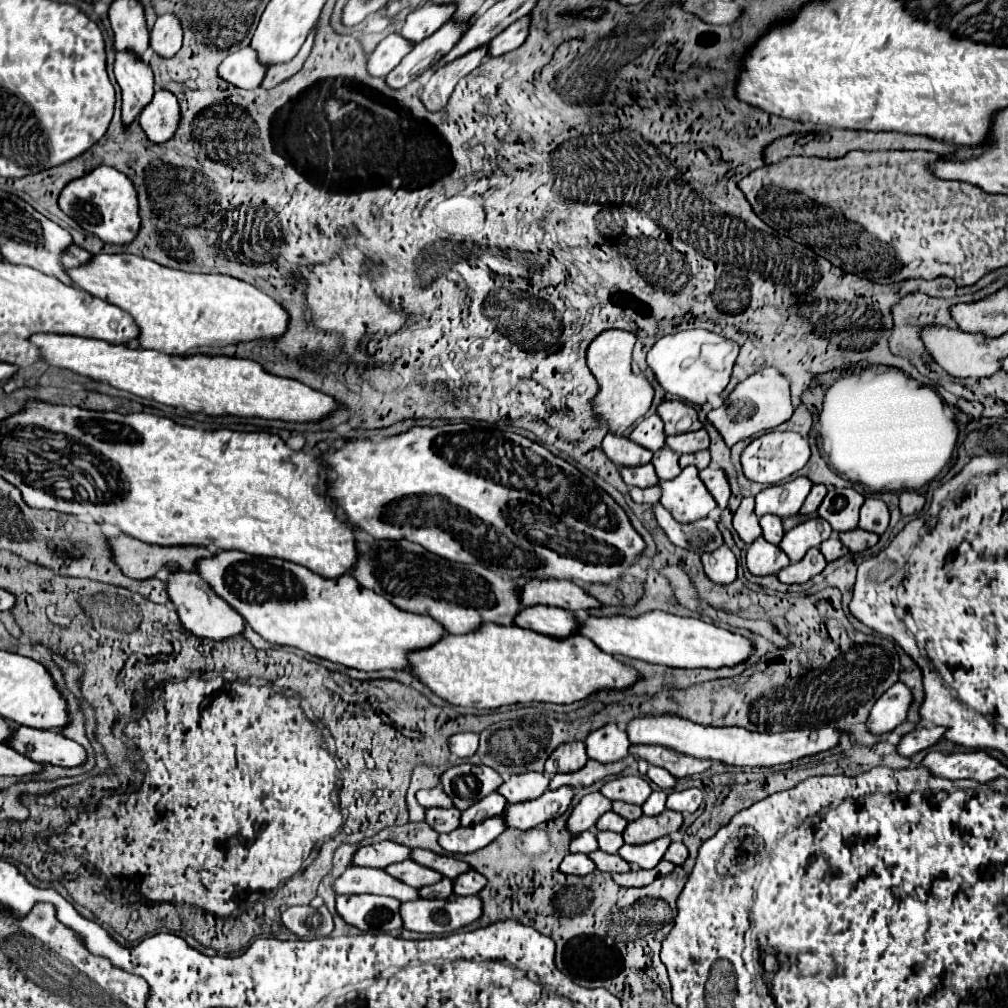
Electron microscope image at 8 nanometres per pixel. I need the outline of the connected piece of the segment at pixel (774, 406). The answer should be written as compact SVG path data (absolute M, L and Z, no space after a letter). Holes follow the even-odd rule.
M763 369L759 373L753 373L743 383L739 383L733 393L729 395L727 403L707 415L707 419L719 429L721 437L725 439L727 447L733 447L737 441L743 441L747 437L753 437L759 431L769 431L785 421L791 419L795 407L791 403L791 389L789 381L777 371L777 369ZM735 405L735 409L733 409ZM735 413L735 417L733 417Z

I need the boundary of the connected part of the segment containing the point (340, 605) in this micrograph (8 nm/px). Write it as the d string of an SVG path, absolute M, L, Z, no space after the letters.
M221 551L217 553L217 557L211 557L209 561L201 561L197 569L199 575L203 575L209 581L209 585L215 589L215 593L225 597L225 601L229 601L229 605L233 605L233 609L237 609L245 617L245 621L269 643L297 647L307 655L327 659L331 663L341 663L349 669L409 671L407 655L439 643L445 635L445 629L439 621L427 615L417 615L397 609L385 597L361 587L357 579L349 573L333 581L315 575L313 571L291 561L257 557L243 551Z

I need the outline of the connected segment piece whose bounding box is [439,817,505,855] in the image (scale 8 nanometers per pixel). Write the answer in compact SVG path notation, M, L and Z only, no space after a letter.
M493 817L489 821L483 821L479 825L471 825L469 829L459 827L453 833L439 835L439 845L447 853L475 853L483 847L487 847L493 839L501 835L505 825L501 825L501 817Z

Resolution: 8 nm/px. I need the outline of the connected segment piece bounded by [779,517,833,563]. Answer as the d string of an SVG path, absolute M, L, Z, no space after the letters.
M813 517L805 523L793 527L791 531L787 531L783 541L779 543L779 547L795 563L795 561L801 561L803 555L811 547L819 547L823 541L827 541L831 537L831 533L833 533L833 529L825 519Z

